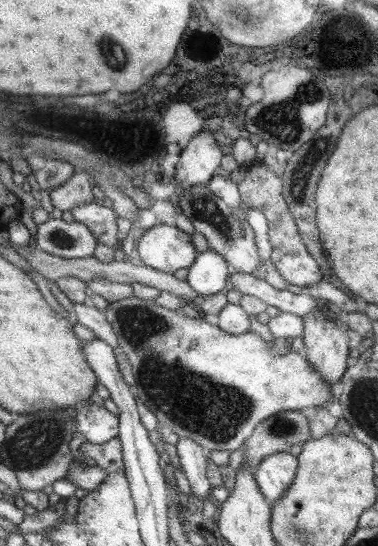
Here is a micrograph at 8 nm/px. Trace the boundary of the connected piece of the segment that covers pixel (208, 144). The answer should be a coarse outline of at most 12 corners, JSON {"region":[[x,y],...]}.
{"region":[[213,132],[182,149],[174,178],[208,183],[223,156]]}

